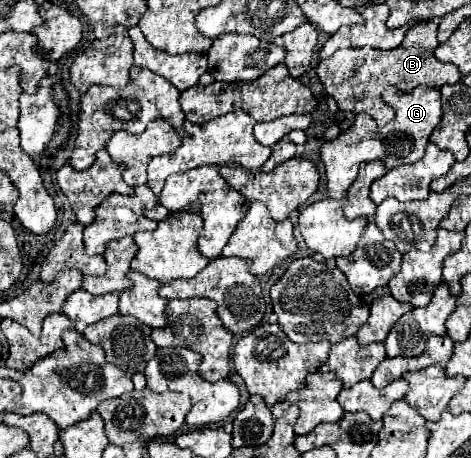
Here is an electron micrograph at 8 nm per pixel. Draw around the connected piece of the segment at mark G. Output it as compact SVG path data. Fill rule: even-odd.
M386 86L386 104L390 104L396 110L396 116L386 126L378 126L374 118L368 114L356 114L352 126L348 130L342 130L336 140L330 140L328 144L322 144L320 148L320 160L326 170L326 196L340 200L346 198L348 188L356 180L360 162L380 160L388 170L400 166L400 164L414 164L418 162L428 144L428 136L436 128L442 116L442 104L440 104L440 90L428 88L428 86L416 86L414 90L402 92L394 86Z

